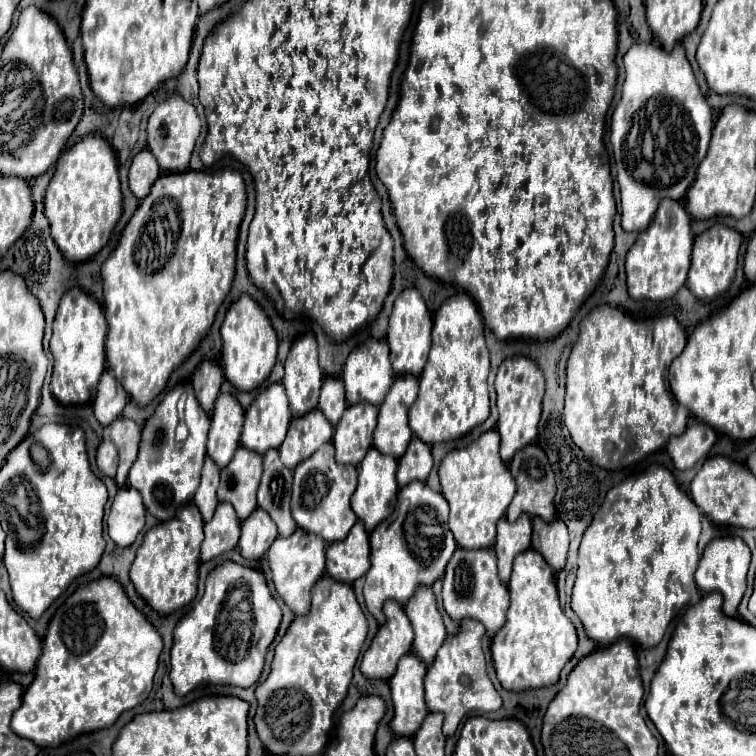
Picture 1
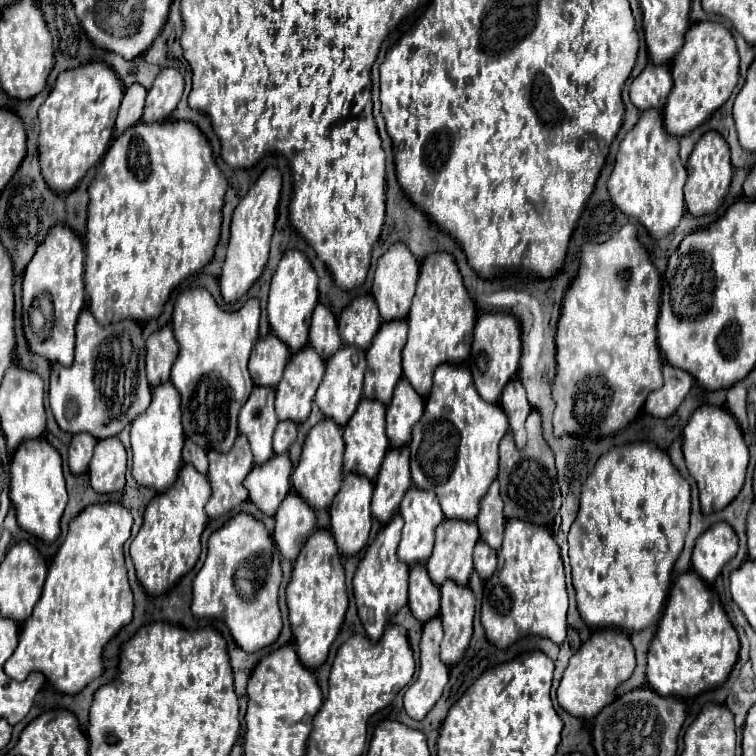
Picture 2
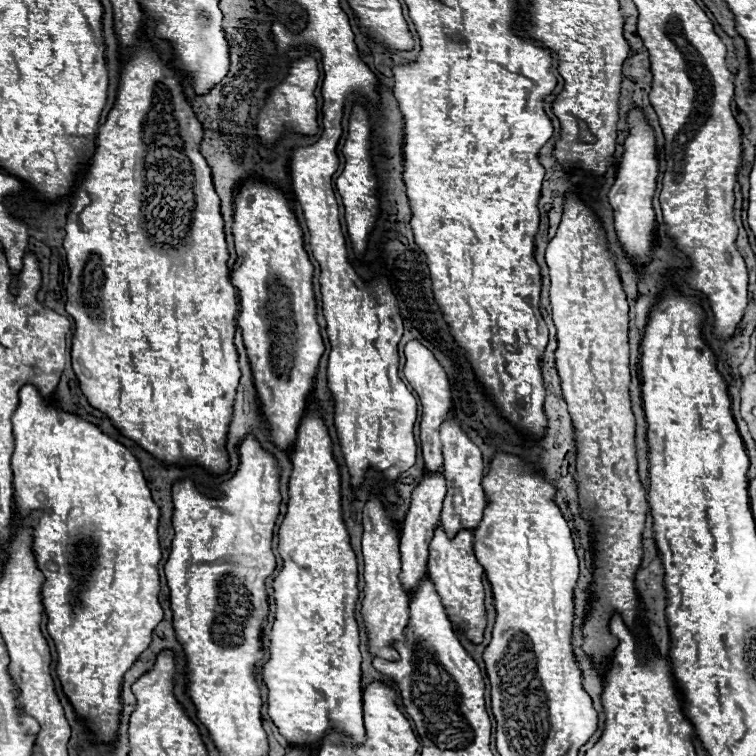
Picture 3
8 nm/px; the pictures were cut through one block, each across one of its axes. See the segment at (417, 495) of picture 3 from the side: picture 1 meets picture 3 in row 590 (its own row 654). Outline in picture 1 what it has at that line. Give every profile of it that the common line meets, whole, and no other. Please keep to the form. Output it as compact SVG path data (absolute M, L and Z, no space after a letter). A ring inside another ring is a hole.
M406 654L390 678L394 716L388 726L396 736L412 738L428 714L424 704L424 676L426 666L418 656Z

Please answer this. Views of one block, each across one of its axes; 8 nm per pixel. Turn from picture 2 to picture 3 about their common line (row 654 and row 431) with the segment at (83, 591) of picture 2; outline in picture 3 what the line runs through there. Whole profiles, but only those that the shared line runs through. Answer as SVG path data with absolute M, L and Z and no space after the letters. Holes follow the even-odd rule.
M26 384L20 388L20 404L12 414L12 436L14 436L14 454L12 454L12 472L14 472L14 502L16 502L16 514L20 520L28 518L32 512L40 510L40 518L32 520L32 550L38 568L46 576L42 584L42 602L48 614L48 632L56 644L58 652L58 664L56 664L56 674L62 682L62 690L66 698L70 700L74 712L84 720L86 728L94 734L96 742L114 742L118 736L118 726L120 726L120 712L122 712L122 696L120 696L120 684L126 674L126 670L132 668L132 664L138 660L138 656L150 646L152 632L156 624L162 620L162 606L158 602L158 592L160 592L160 580L158 580L158 562L160 562L160 542L158 542L158 518L160 518L160 508L152 500L150 488L146 486L146 480L142 476L138 460L132 456L132 452L112 440L108 434L104 434L98 426L80 420L74 414L62 412L56 408L50 400L42 398L38 390L32 384Z

